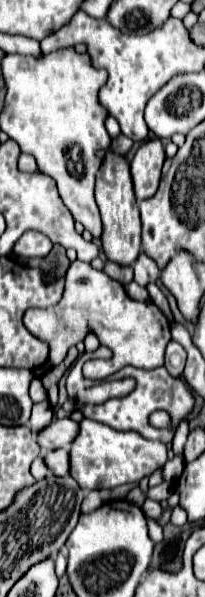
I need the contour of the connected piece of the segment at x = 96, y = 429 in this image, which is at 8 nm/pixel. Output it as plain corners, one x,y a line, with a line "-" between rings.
84,418
80,422
80,434
70,450
70,476
84,490
110,490
116,486
134,484
150,476
156,468
164,466
166,452
168,448
160,440
146,440
138,436
138,432
118,432
102,422

